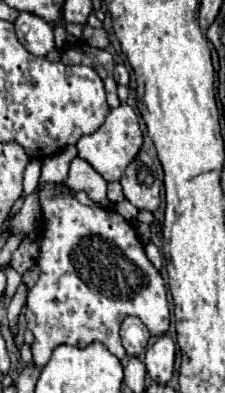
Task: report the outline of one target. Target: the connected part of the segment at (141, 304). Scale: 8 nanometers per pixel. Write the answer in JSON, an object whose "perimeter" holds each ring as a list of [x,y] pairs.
{"perimeter":[[[64,184],[42,188],[40,206],[42,206],[42,222],[44,222],[44,234],[42,234],[40,256],[38,256],[40,278],[28,290],[28,298],[26,298],[26,320],[28,320],[28,328],[34,334],[34,344],[32,344],[34,364],[42,370],[50,360],[52,350],[60,344],[86,348],[94,340],[100,340],[114,356],[124,360],[126,350],[120,342],[120,324],[126,316],[138,316],[154,338],[162,336],[170,324],[166,286],[160,272],[146,258],[144,246],[138,240],[134,228],[116,210],[90,208],[80,204],[70,194],[66,194]]]}

